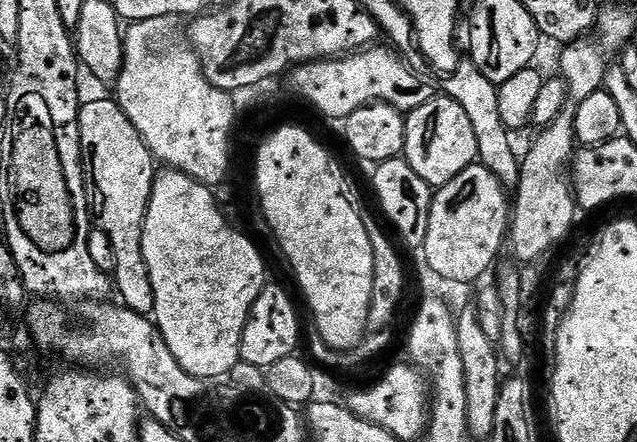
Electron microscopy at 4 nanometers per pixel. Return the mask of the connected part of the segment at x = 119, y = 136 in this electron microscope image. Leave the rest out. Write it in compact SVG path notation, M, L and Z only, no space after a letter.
M105 97L99 98L98 101L86 100L77 113L77 122L81 136L81 164L85 171L91 217L96 228L102 229L107 239L111 239L111 247L115 251L115 271L111 275L115 293L121 296L118 298L125 308L136 313L152 314L155 307L155 287L151 287L151 275L143 259L143 227L155 176L153 152L116 100L109 98L108 101Z

